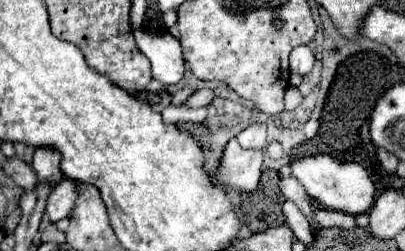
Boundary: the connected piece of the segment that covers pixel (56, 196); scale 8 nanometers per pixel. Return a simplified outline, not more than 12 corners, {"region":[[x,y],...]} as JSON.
{"region":[[64,179],[46,201],[52,223],[70,215],[76,185]]}

